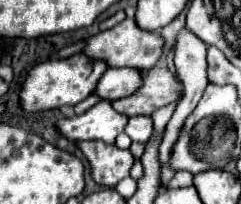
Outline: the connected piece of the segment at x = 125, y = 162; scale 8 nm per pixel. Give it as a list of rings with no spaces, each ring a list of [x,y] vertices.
[[[100,141],[78,145],[90,163],[90,175],[96,185],[116,187],[122,179],[130,175],[134,157],[130,151],[118,149],[116,145],[106,145]]]

